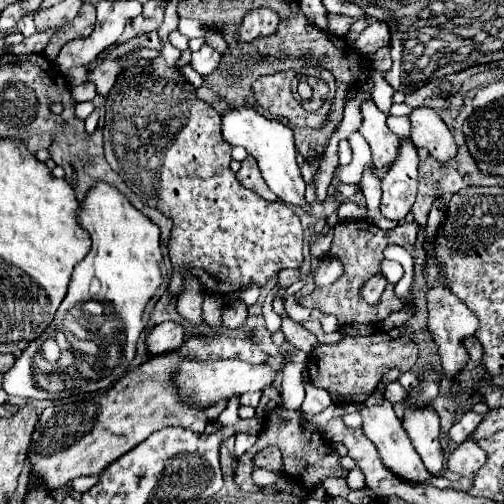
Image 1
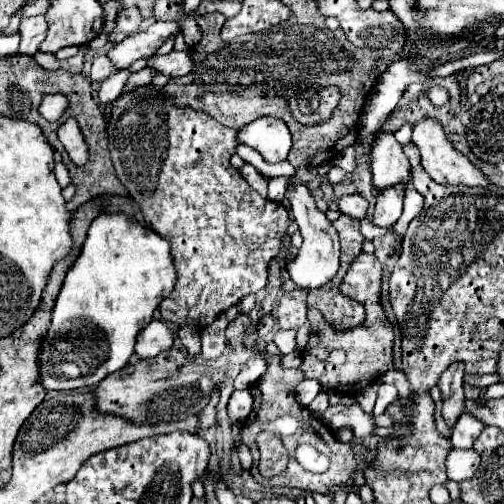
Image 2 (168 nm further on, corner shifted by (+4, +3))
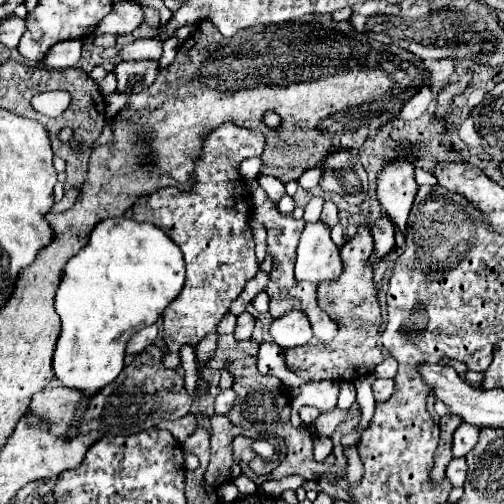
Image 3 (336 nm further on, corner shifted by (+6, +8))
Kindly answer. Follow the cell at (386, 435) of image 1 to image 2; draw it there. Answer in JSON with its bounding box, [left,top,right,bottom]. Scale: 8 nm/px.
[320,405,376,435]

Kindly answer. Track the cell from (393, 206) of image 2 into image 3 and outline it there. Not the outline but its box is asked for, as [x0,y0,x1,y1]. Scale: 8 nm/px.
[372,212,394,264]

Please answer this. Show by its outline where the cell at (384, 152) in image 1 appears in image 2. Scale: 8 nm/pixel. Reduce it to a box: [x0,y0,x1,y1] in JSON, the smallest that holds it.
[372,133,410,191]

